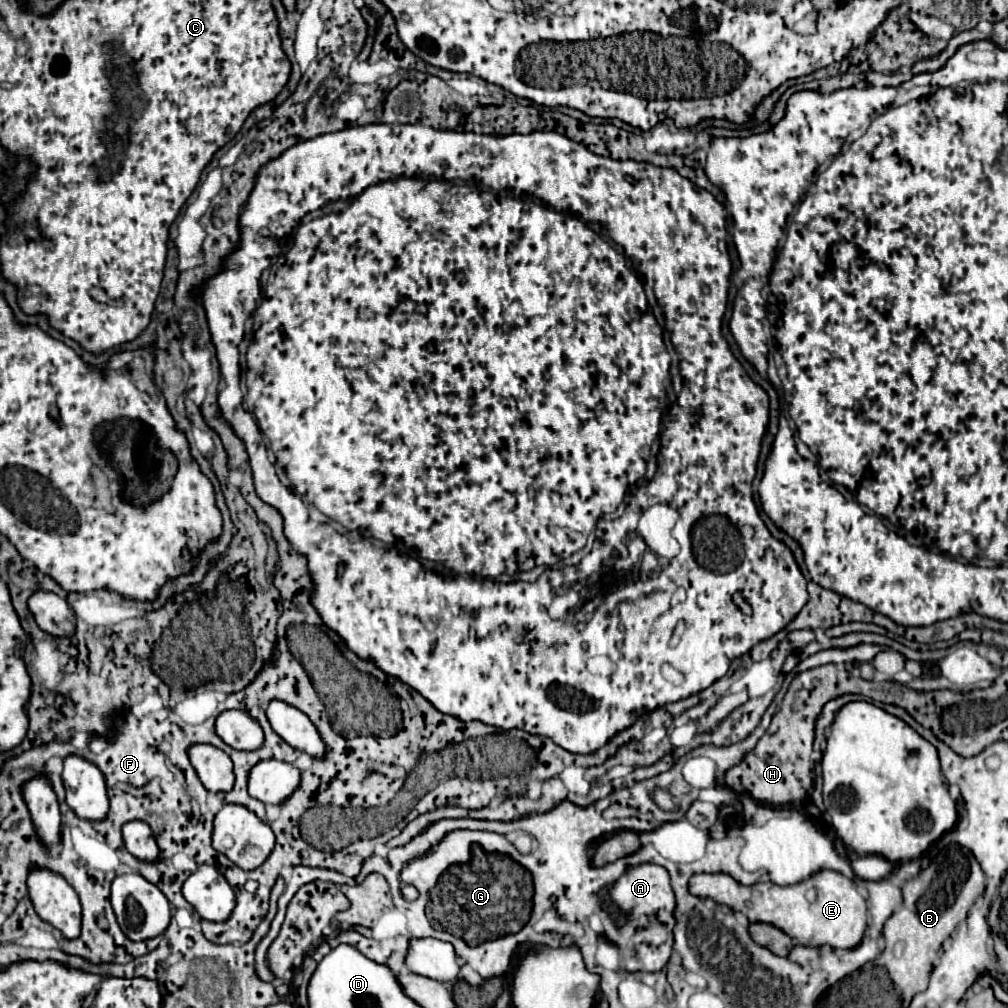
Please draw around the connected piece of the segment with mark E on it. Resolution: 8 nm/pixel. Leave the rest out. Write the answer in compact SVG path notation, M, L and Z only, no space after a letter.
M820 870L814 876L790 886L776 886L772 882L742 886L728 874L694 874L690 878L690 892L694 896L726 904L728 908L746 914L750 922L772 924L802 946L820 948L830 944L832 948L856 948L868 924L864 896L856 890L852 880L834 870Z

